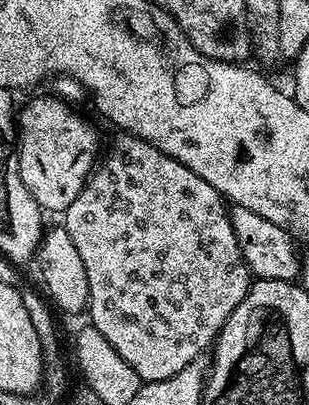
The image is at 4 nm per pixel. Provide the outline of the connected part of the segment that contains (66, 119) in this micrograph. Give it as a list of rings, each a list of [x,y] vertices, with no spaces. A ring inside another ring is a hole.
[[[57,96],[34,97],[16,113],[18,170],[24,187],[44,211],[61,214],[90,180],[98,157],[98,133]]]

